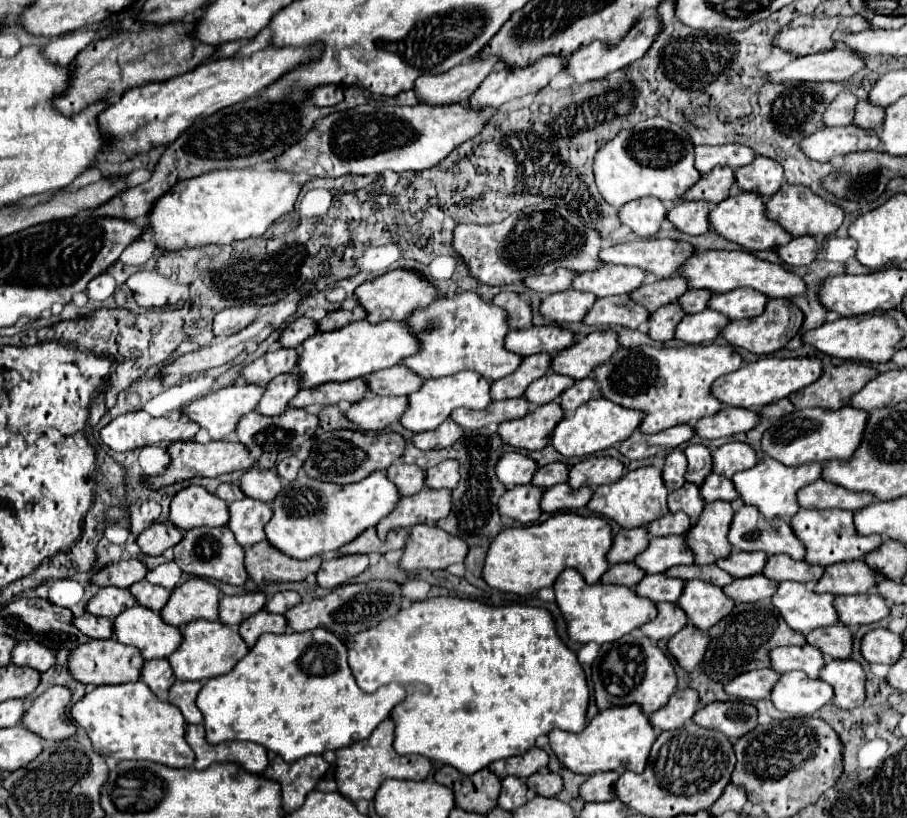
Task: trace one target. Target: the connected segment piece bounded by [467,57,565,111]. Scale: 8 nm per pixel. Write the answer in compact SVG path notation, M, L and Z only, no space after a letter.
M545 57L545 59L539 59L537 63L529 65L529 69L495 69L487 75L487 79L477 87L477 91L473 91L473 95L467 99L467 107L473 109L473 111L487 111L487 109L501 109L505 107L507 103L515 101L515 99L521 99L525 95L531 95L531 93L537 93L539 89L543 89L557 73L563 71L561 63L565 59L561 57Z

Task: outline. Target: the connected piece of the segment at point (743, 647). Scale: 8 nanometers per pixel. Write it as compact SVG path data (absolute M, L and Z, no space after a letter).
M757 601L757 603L747 603L747 605L737 605L733 611L733 623L731 619L723 619L721 623L713 625L709 629L709 649L705 653L705 671L711 679L717 681L729 681L745 671L753 669L765 669L769 667L769 651L781 645L805 645L807 639L801 631L791 629L781 613L773 607L771 601Z

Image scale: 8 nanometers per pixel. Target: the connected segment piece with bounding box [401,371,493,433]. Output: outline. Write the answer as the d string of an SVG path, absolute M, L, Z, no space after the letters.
M461 371L461 373L451 375L451 377L429 379L429 381L423 383L423 387L419 391L409 395L409 407L407 407L405 415L401 417L401 425L407 427L413 433L433 431L457 407L465 407L465 409L485 409L485 407L489 407L489 403L493 401L489 389L491 389L491 381L485 379L483 375L477 375L475 371Z

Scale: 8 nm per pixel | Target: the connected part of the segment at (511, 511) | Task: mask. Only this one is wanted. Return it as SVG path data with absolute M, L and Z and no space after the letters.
M533 483L517 485L501 497L499 511L501 511L501 515L517 519L521 523L533 523L541 515L543 493L545 493L545 489L541 489Z

